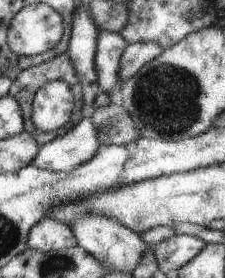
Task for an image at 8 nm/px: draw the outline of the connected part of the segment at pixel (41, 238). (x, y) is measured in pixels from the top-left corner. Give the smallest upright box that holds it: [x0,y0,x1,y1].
[27,217,77,253]

